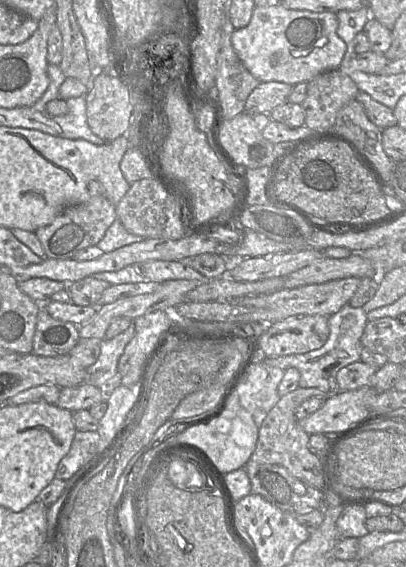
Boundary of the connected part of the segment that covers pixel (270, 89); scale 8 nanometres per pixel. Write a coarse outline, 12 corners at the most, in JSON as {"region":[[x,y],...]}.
{"region":[[261,82],[244,112],[269,114],[288,102],[293,86]]}

